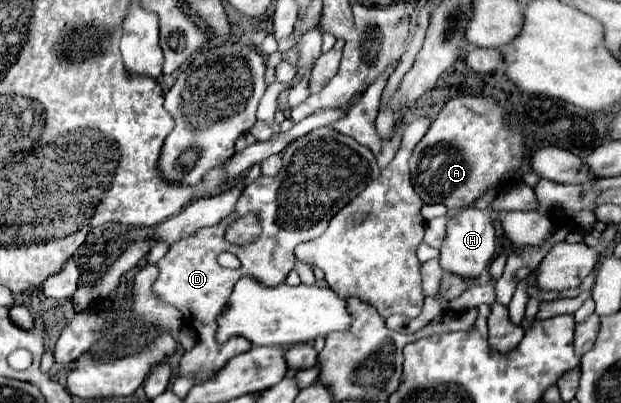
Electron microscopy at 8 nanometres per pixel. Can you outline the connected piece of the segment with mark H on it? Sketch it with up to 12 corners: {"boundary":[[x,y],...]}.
{"boundary":[[475,202],[449,216],[441,268],[477,280],[495,228]]}

